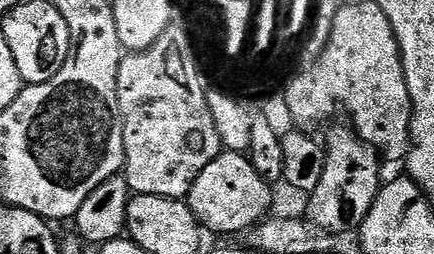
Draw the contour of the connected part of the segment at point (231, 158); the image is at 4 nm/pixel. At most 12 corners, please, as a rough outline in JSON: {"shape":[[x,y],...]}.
{"shape":[[224,150],[186,204],[204,232],[234,237],[268,218],[272,184]]}

